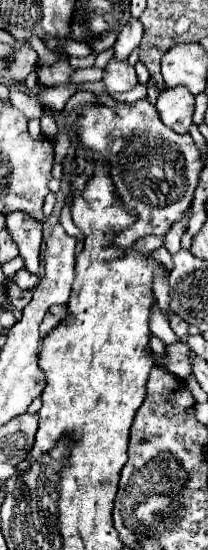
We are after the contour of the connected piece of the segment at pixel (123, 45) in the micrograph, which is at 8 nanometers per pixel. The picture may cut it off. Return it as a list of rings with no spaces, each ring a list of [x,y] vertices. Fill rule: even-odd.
[[[129,20],[123,26],[123,30],[121,30],[121,34],[115,42],[115,48],[113,48],[115,50],[115,60],[127,60],[129,54],[135,48],[139,48],[142,38],[143,26],[141,26],[141,22],[139,20]]]

